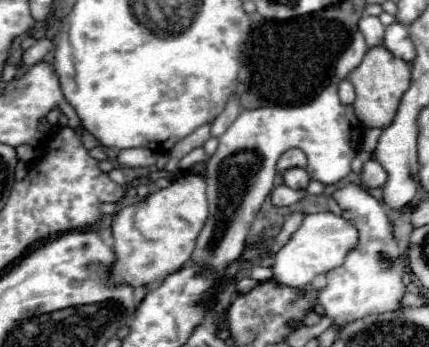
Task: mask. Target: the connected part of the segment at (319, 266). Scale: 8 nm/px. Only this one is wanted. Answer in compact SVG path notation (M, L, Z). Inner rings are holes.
M313 213L307 215L301 227L291 235L291 239L277 251L273 263L273 279L281 285L307 287L317 275L325 275L343 265L349 251L357 249L359 231L351 221L335 213Z

